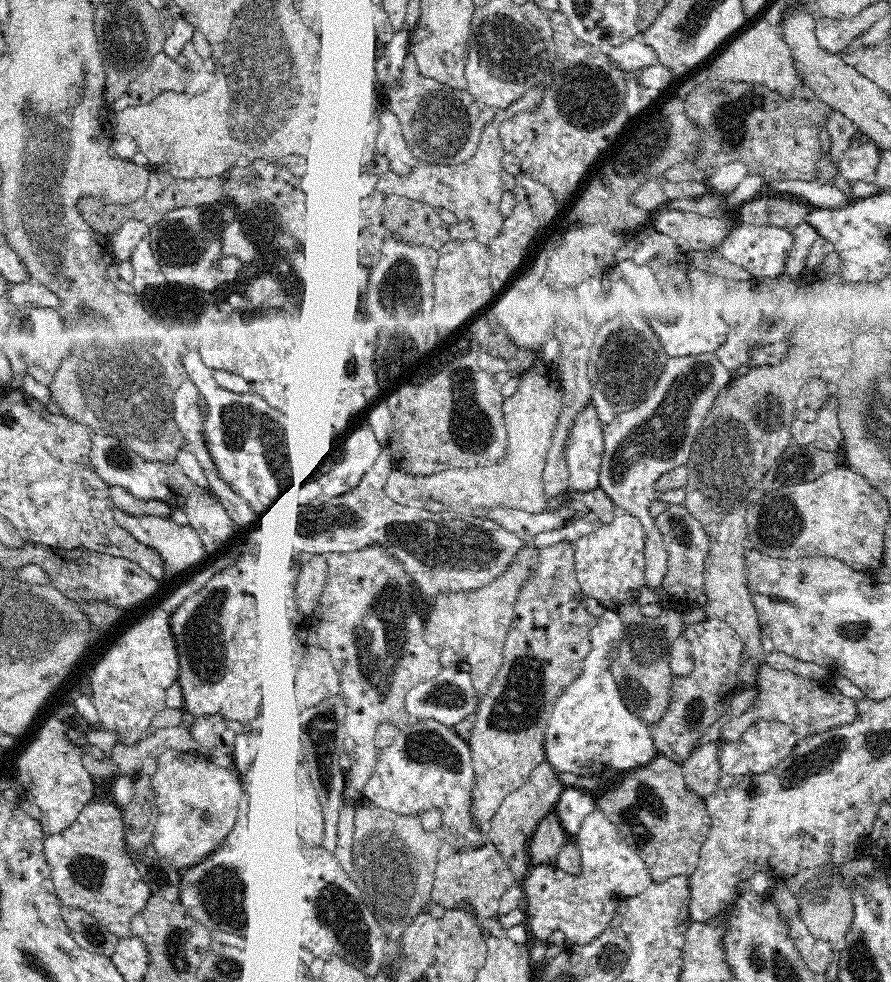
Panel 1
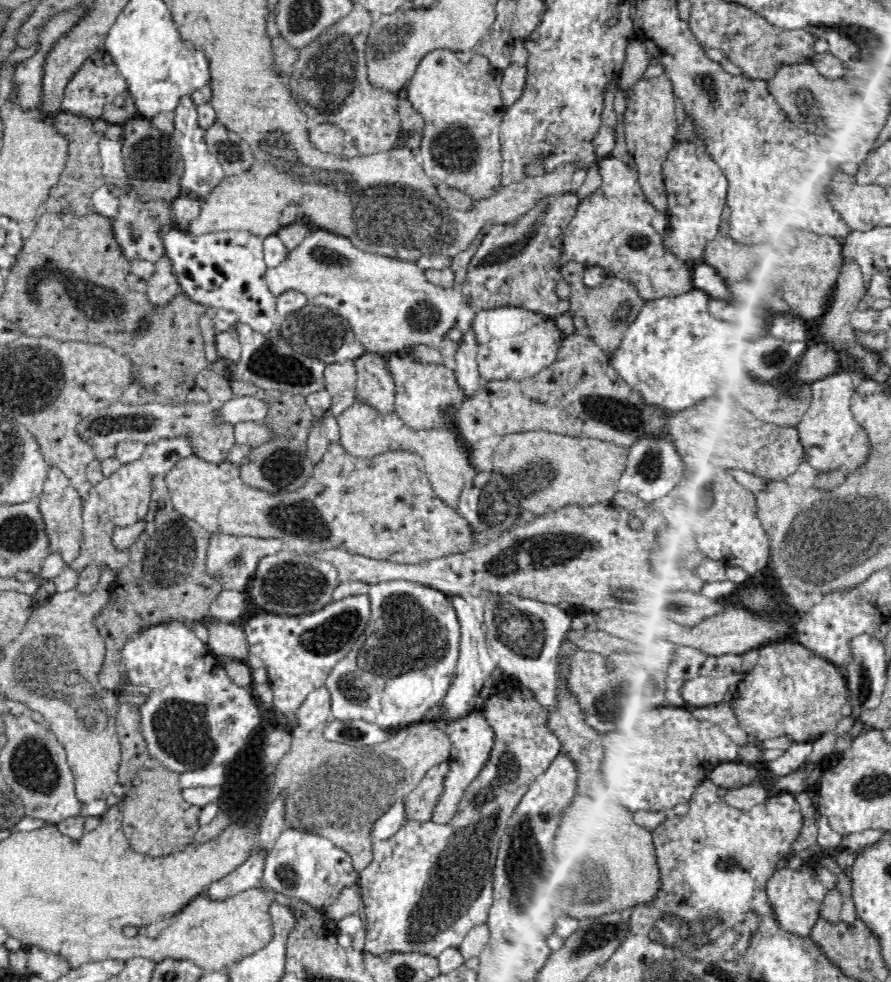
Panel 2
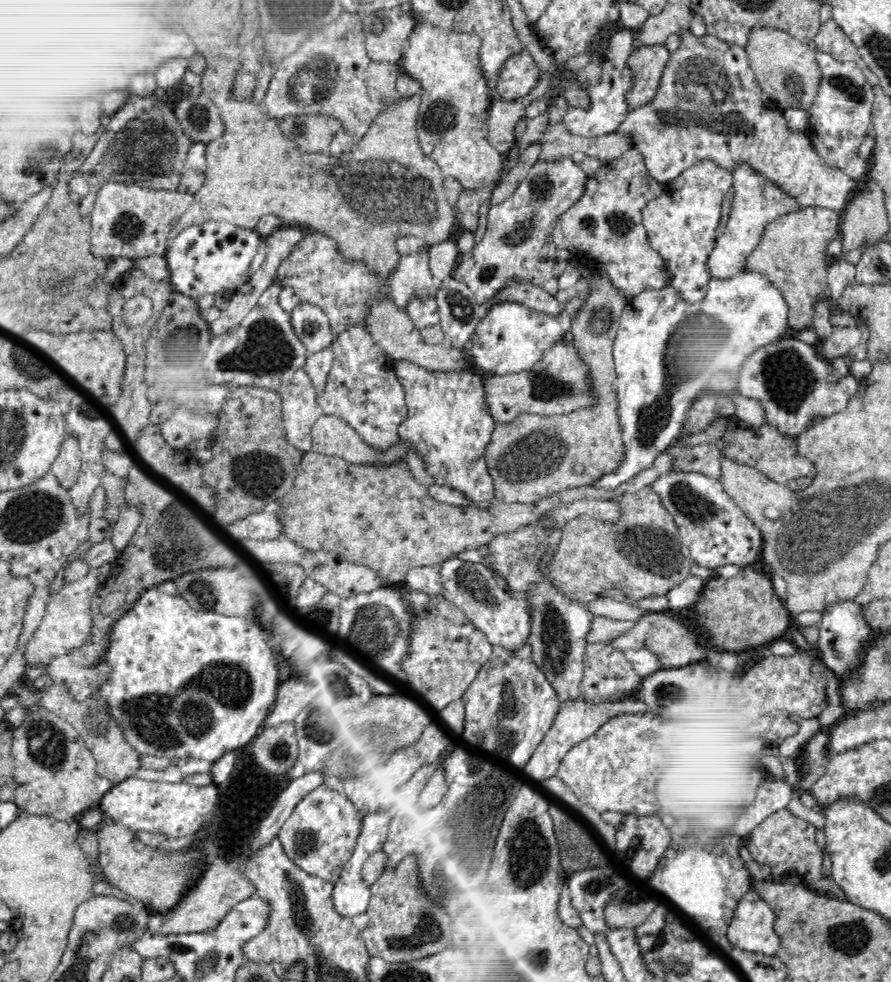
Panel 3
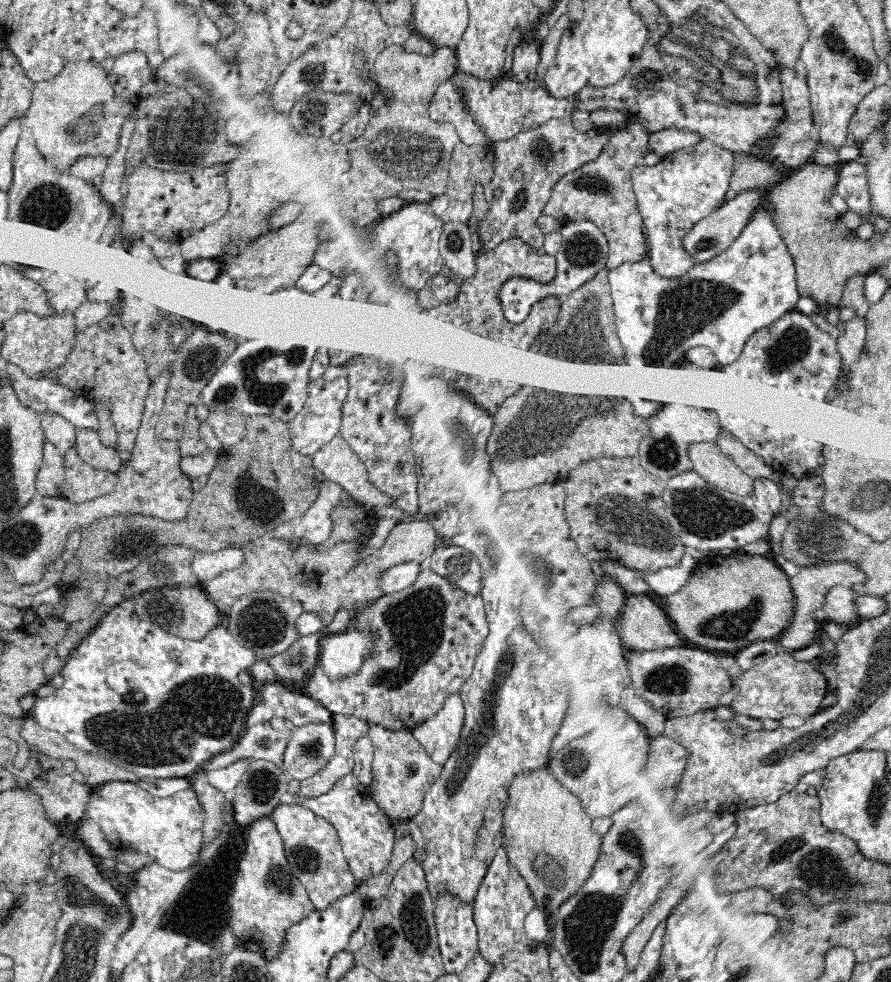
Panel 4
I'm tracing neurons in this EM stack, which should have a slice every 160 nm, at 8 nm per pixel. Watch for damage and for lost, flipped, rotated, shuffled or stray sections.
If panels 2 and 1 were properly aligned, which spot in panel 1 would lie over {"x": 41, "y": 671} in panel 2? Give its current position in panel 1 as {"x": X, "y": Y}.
{"x": 263, "y": 86}

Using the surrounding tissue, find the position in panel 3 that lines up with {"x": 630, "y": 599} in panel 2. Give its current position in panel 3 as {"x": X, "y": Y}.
{"x": 620, "y": 597}

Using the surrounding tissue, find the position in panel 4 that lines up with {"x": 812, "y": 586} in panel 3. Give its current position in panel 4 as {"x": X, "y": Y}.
{"x": 825, "y": 591}

